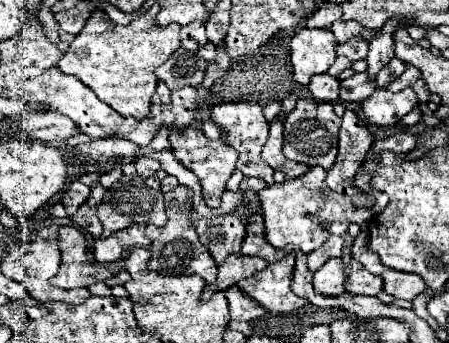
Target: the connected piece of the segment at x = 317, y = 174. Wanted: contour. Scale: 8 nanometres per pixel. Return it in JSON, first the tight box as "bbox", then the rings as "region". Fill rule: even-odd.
{"bbox":[258,167,372,253],"region":[[[310,167],[304,175],[286,179],[284,183],[274,183],[258,193],[264,211],[264,233],[270,245],[274,245],[276,249],[294,245],[302,253],[310,253],[318,249],[326,241],[326,237],[344,235],[350,223],[362,225],[372,219],[370,209],[358,209],[352,205],[348,195],[330,191],[324,177],[326,171],[322,167]]]}

